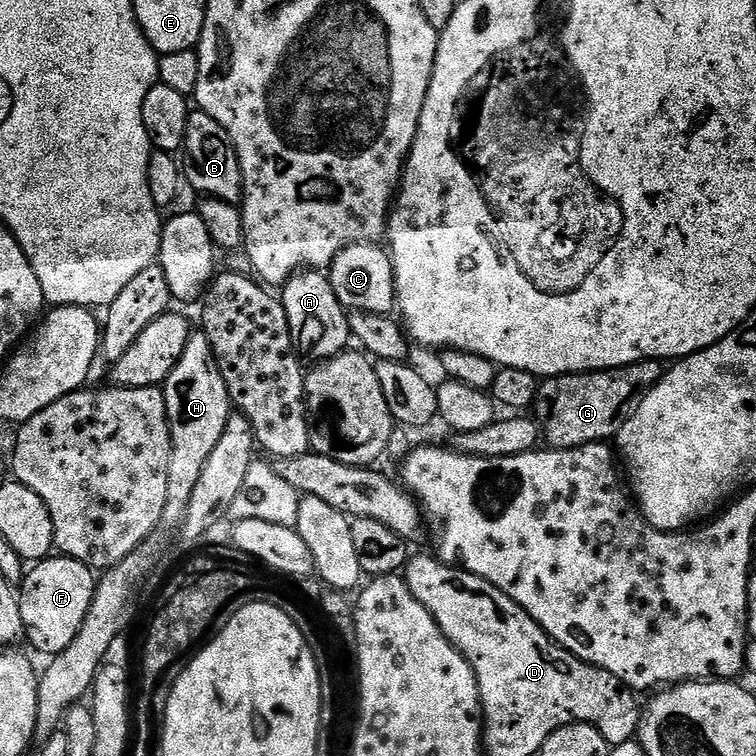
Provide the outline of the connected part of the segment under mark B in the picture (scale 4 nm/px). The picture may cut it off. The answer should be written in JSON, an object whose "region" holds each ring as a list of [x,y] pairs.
{"region":[[[199,110],[193,111],[188,119],[182,147],[182,172],[186,181],[201,197],[221,200],[226,204],[239,205],[244,199],[244,179],[242,166],[238,162],[238,154],[234,150],[232,140],[214,118],[210,118]]]}

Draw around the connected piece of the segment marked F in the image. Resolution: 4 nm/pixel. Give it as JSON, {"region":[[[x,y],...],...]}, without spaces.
{"region":[[[52,554],[47,558],[33,563],[27,569],[26,575],[18,588],[18,599],[22,610],[22,622],[27,643],[32,643],[40,652],[45,652],[45,657],[57,656],[82,630],[82,622],[86,622],[86,614],[92,605],[92,599],[96,593],[98,576],[87,564],[78,562],[74,558],[63,554]]]}

